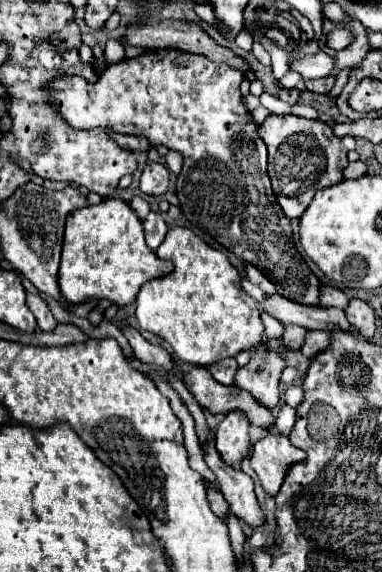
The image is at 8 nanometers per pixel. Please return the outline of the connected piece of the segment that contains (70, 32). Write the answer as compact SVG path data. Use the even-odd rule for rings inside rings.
M69 23L67 27L63 27L63 29L57 33L57 37L65 41L65 47L81 47L81 45L83 45L77 23Z

